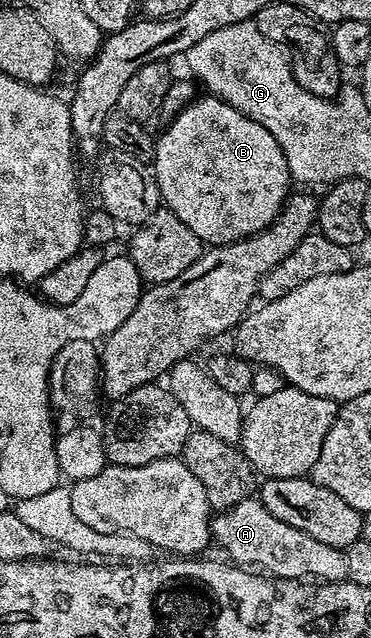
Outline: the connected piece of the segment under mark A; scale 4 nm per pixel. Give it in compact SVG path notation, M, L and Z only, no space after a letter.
M255 496L241 500L241 504L230 506L228 510L218 511L211 520L211 537L232 563L276 578L318 580L320 583L347 581L349 568L342 550L329 548L329 544L321 544L321 540L313 540L313 536L285 524L285 520L277 520Z

